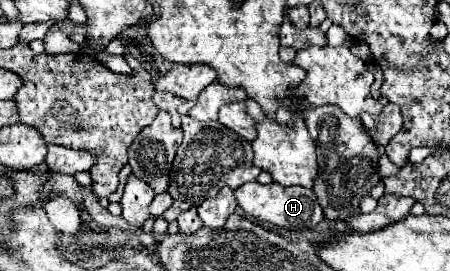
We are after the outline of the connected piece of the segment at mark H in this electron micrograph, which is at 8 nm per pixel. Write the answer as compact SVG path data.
M247 182L235 190L235 198L249 218L263 220L281 228L313 228L323 220L323 208L319 206L313 188L281 186L277 182L271 182L271 184Z

